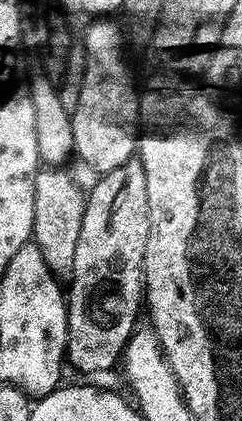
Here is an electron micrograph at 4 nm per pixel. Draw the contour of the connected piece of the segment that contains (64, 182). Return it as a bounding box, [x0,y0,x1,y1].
[32,168,86,280]

